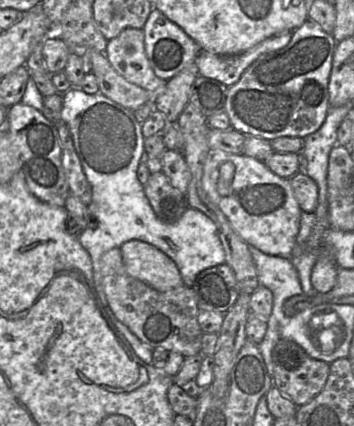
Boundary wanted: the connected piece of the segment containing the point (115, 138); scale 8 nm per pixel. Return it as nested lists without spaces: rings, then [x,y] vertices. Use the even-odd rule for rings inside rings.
[[[71,88],[62,94],[60,116],[70,131],[83,172],[92,189],[92,201],[88,205],[90,224],[77,238],[90,256],[93,281],[98,290],[102,285],[99,257],[112,248],[120,248],[122,244],[130,240],[149,243],[169,256],[175,262],[183,283],[187,287],[192,287],[200,272],[225,263],[225,251],[217,227],[204,213],[187,206],[183,215],[174,224],[161,222],[154,213],[144,193],[144,186],[137,178],[138,166],[145,161],[145,138],[142,135],[141,124],[134,116],[134,111],[124,108],[99,92],[87,94],[80,88]]]

